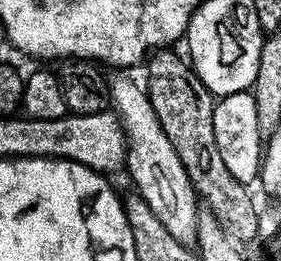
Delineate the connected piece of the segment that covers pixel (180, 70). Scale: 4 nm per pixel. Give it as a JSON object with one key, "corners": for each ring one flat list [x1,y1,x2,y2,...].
{"corners":[[166,48,150,54,147,59,147,93,151,108,167,140,171,140,179,160,183,160,183,168,191,180,193,190,213,213,215,220,219,220,222,228,234,239,256,239,261,228,262,215,257,214,257,206,249,195,250,187,231,176,219,152,219,144,215,144,215,96,205,87,203,80,199,80,192,65,182,55,181,59,175,51,176,49]]}

